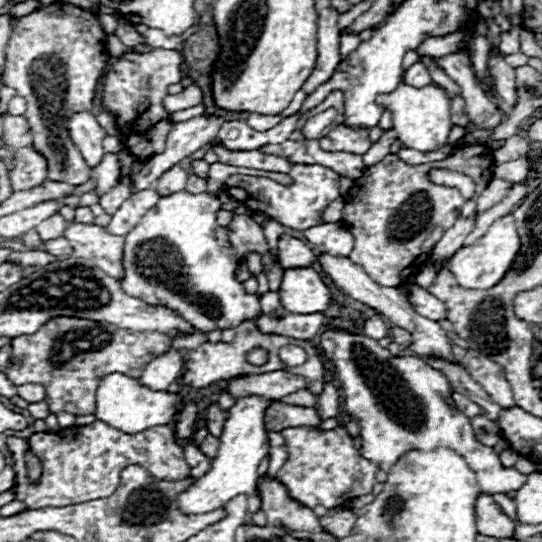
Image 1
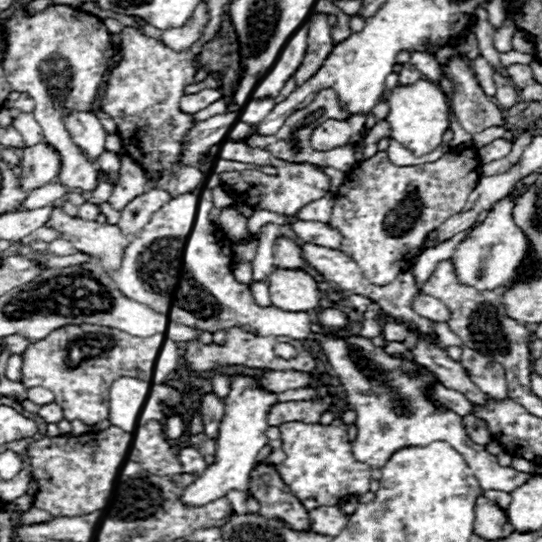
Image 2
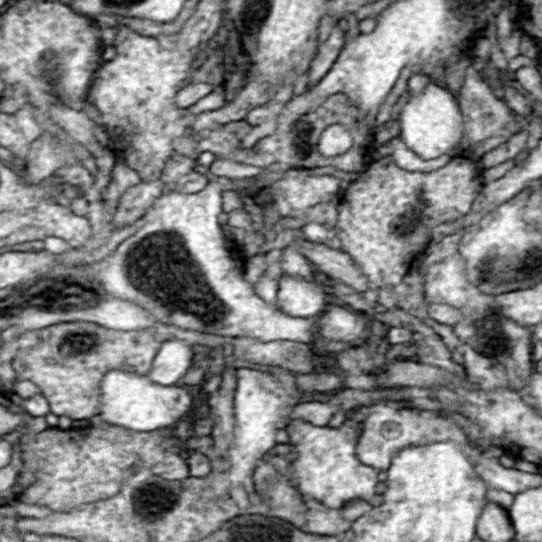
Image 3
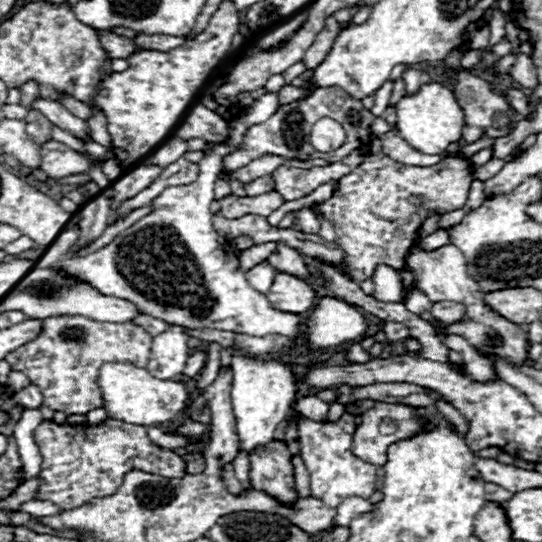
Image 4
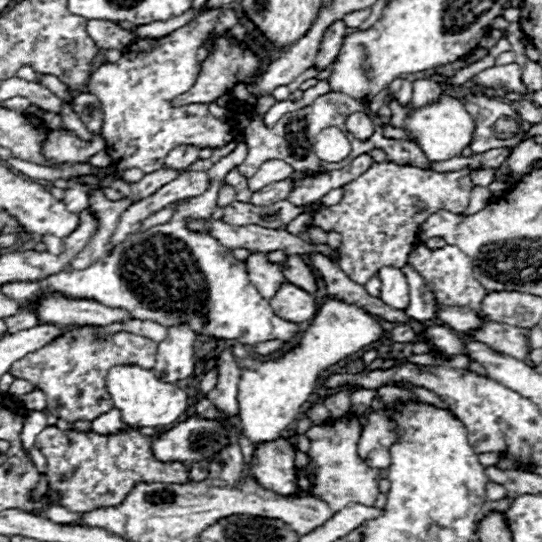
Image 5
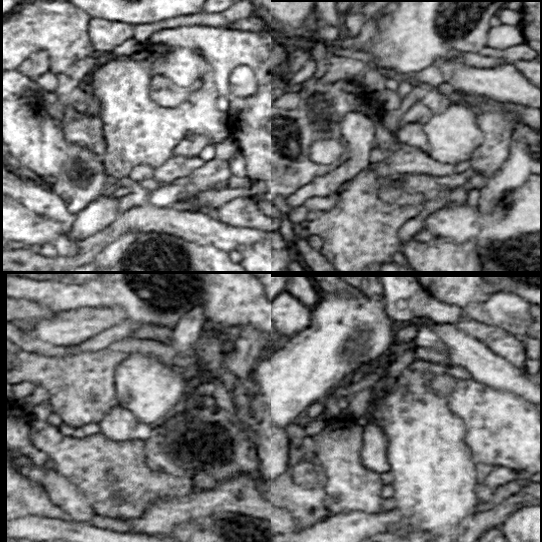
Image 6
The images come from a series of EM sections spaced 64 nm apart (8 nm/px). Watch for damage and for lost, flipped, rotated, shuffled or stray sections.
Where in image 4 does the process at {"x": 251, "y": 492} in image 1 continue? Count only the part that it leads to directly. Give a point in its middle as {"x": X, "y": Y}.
{"x": 263, "y": 394}

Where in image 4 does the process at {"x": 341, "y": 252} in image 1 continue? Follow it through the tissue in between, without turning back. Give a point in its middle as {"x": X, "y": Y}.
{"x": 311, "y": 224}

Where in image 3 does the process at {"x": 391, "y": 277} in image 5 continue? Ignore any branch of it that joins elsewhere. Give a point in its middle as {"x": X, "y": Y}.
{"x": 387, "y": 300}

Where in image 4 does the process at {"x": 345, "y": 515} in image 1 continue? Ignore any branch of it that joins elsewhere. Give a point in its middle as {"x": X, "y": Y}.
{"x": 151, "y": 514}

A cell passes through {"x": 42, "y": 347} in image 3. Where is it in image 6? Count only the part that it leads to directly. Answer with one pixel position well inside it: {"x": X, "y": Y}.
{"x": 81, "y": 387}

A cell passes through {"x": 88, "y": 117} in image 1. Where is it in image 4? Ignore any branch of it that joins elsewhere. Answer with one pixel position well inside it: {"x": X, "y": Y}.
{"x": 56, "y": 113}

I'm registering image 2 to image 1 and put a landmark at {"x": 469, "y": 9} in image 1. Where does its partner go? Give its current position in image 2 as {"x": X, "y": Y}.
{"x": 460, "y": 5}

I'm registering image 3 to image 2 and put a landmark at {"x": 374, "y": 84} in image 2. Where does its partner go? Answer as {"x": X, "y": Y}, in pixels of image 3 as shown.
{"x": 383, "y": 88}

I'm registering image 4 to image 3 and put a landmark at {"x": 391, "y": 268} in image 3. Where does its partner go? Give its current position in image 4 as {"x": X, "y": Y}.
{"x": 386, "y": 262}

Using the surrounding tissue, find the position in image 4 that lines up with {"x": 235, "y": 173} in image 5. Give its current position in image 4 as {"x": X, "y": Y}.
{"x": 227, "y": 163}

